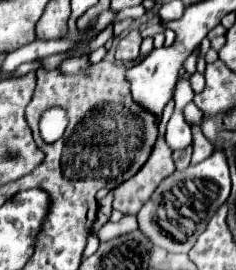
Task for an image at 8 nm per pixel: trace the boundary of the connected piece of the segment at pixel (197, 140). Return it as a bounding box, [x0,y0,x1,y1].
[190,125,214,163]

